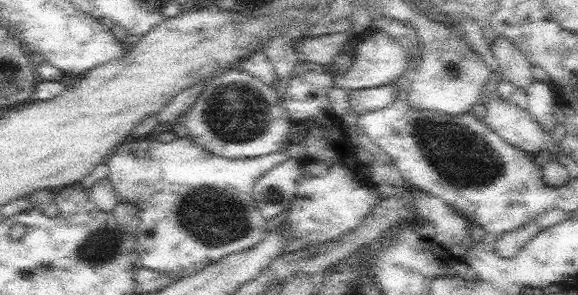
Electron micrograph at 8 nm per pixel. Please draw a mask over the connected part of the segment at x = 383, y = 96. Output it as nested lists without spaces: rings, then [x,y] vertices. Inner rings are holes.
[[[396,84],[372,87],[372,89],[358,89],[349,92],[349,105],[358,115],[364,115],[377,109],[386,107],[396,99],[398,86]]]

